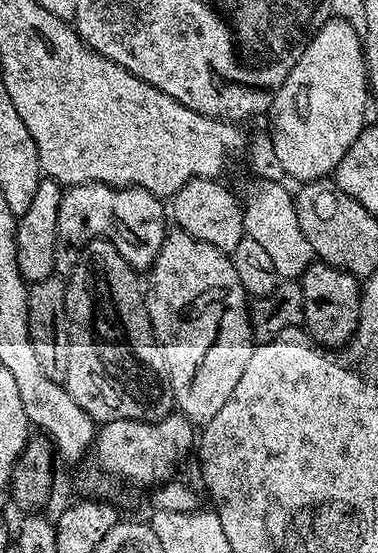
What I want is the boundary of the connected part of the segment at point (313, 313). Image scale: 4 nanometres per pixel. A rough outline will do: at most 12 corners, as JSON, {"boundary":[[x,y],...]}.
{"boundary":[[315,262],[299,278],[303,327],[343,348],[360,321],[361,281]]}

